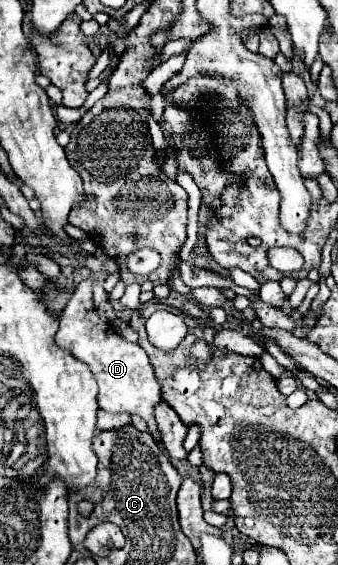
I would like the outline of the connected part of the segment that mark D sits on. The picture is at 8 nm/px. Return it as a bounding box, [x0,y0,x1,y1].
[57,279,163,449]

